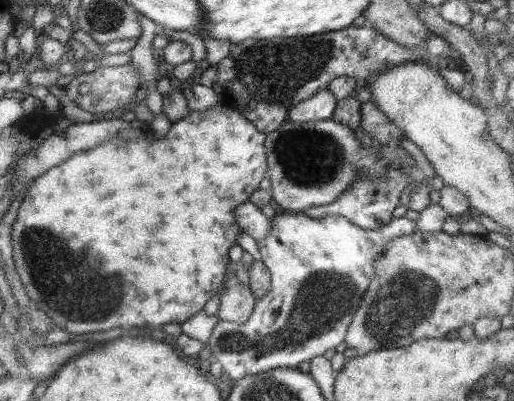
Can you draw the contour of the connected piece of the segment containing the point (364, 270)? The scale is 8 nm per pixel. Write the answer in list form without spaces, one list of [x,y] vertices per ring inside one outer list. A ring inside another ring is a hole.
[[[284,211],[269,213],[269,224],[272,230],[256,244],[261,262],[270,274],[271,291],[257,300],[243,324],[218,320],[205,343],[229,381],[282,367],[297,368],[301,362],[321,356],[325,350],[335,349],[345,338],[351,317],[371,284],[374,259],[391,239],[406,236],[416,228],[415,221],[404,216],[393,217],[378,230],[362,230],[344,220],[343,216],[309,218],[301,212]]]

